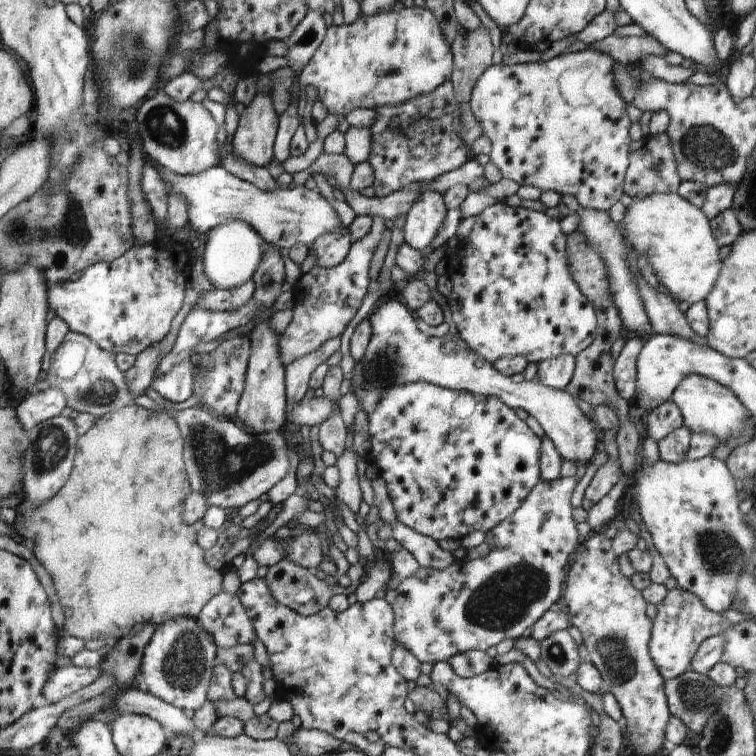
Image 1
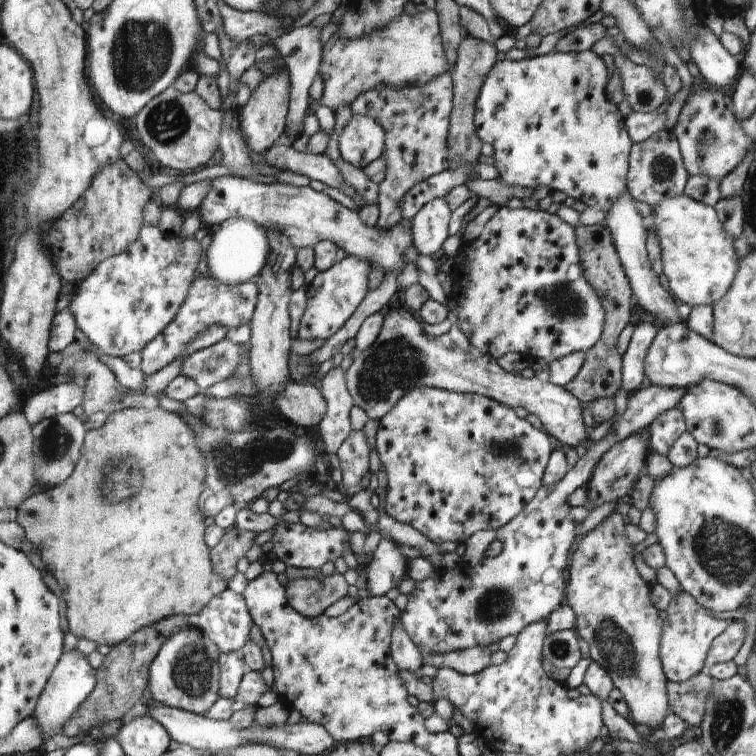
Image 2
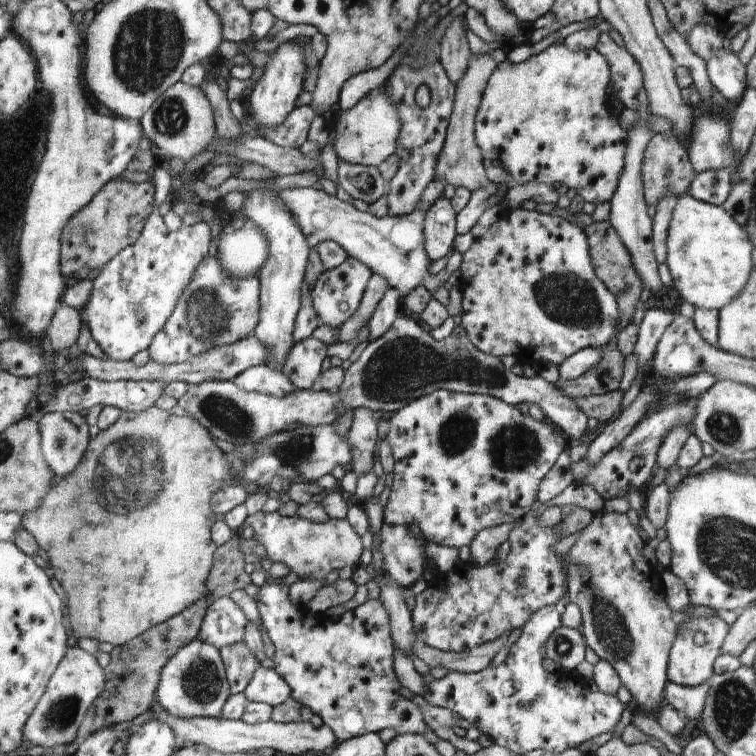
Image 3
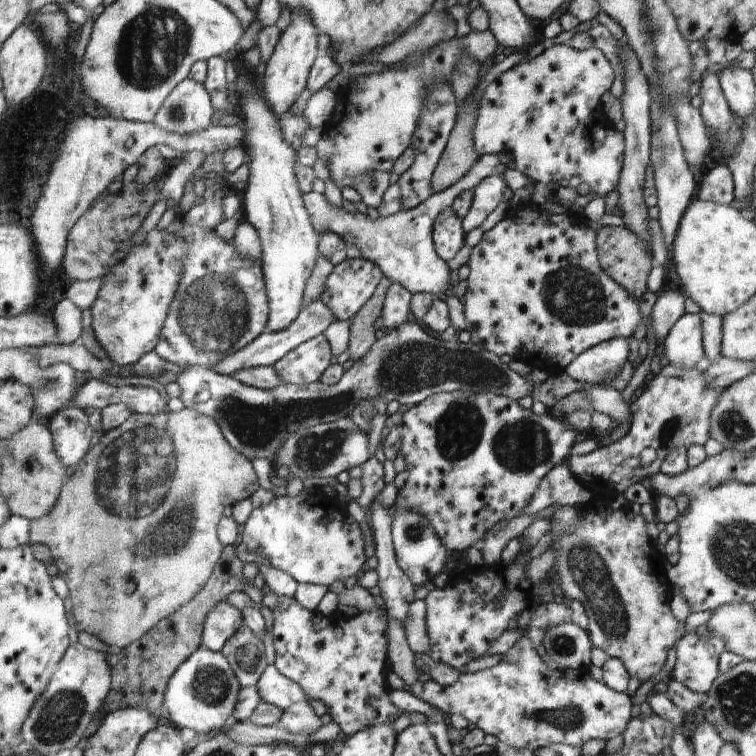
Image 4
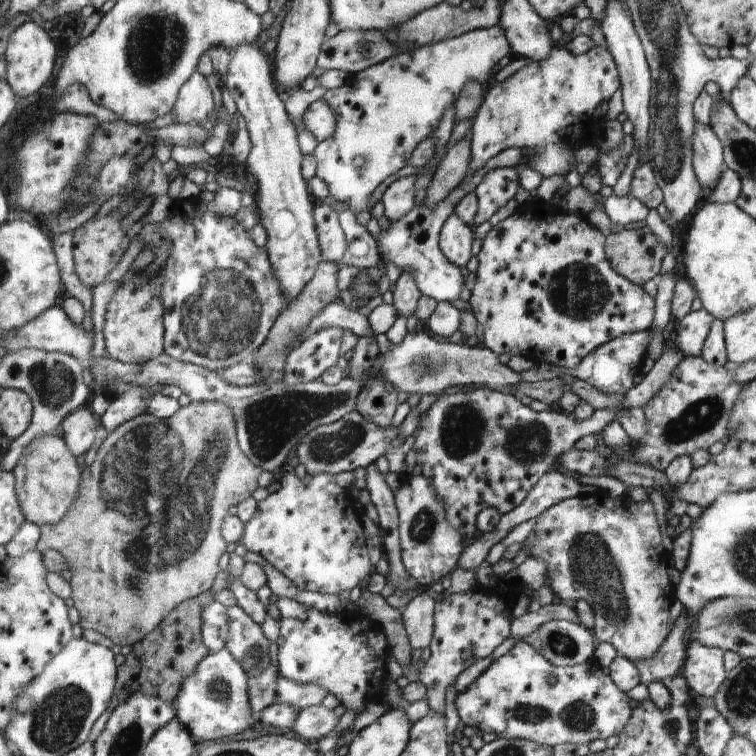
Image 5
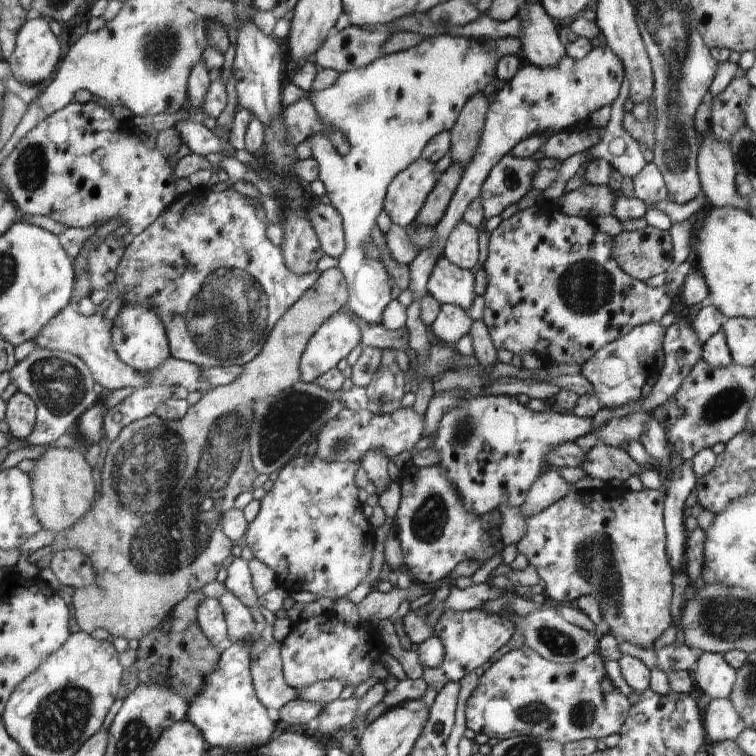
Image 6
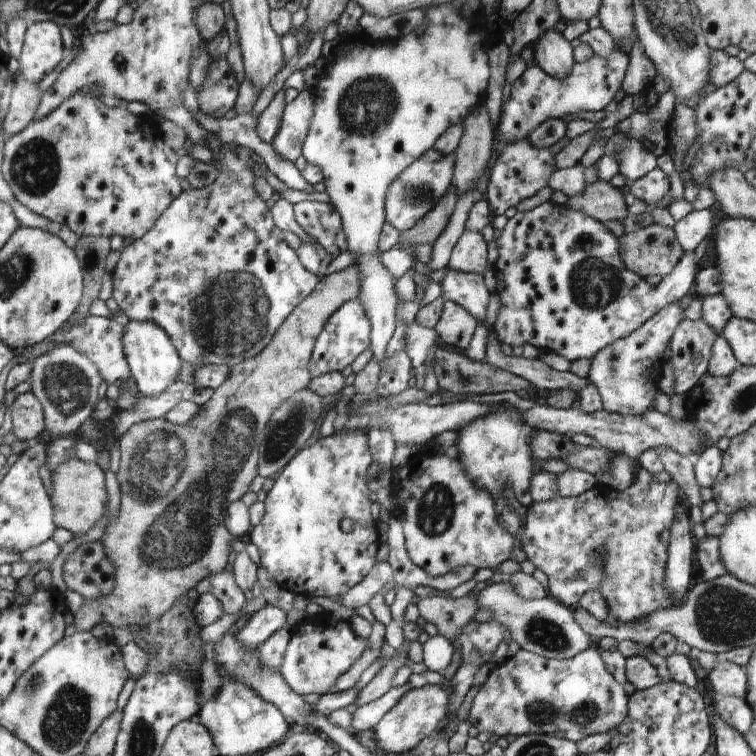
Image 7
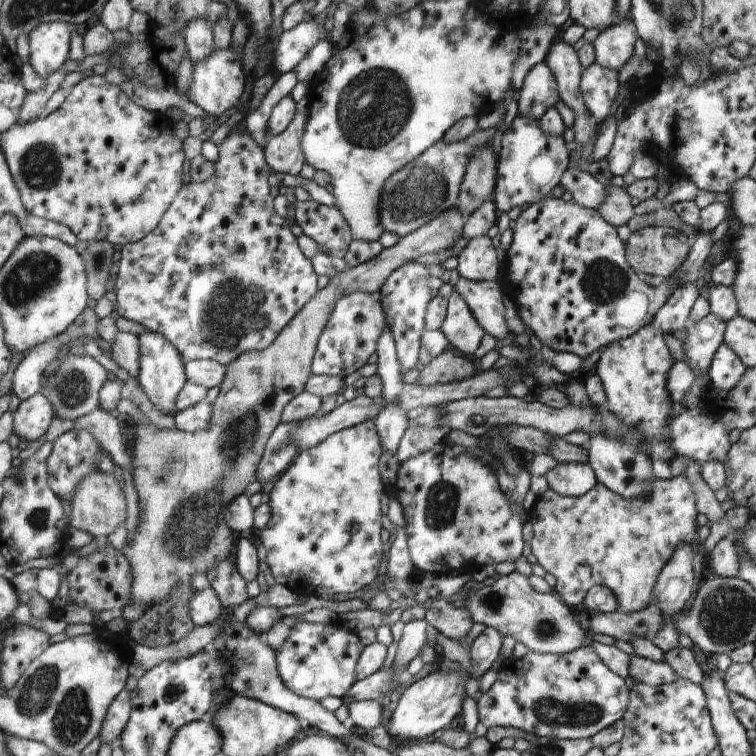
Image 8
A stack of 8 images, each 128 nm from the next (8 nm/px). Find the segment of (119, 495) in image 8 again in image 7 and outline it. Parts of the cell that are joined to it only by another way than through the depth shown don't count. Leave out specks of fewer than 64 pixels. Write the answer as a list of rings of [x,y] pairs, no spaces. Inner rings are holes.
[[[70,458],[60,470],[52,473],[54,506],[56,506],[56,522],[59,528],[64,528],[76,536],[89,532],[100,522],[105,514],[110,517],[108,509],[108,490],[106,490],[106,470],[98,463],[84,462],[80,458]]]

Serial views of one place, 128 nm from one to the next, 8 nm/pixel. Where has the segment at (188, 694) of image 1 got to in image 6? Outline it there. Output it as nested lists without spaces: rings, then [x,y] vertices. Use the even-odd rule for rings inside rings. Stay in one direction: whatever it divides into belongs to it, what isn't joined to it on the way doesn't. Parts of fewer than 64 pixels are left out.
[[[252,640],[228,644],[218,658],[218,668],[206,678],[206,686],[201,694],[191,700],[189,718],[201,728],[212,747],[230,749],[232,744],[254,744],[256,740],[262,740],[258,742],[258,747],[266,746],[268,736],[274,730],[274,719],[269,708],[258,699],[253,684],[253,646]]]

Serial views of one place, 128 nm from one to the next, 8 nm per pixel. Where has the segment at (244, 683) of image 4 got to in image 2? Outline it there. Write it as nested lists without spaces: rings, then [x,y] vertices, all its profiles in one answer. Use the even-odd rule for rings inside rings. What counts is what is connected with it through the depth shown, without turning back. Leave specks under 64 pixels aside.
[[[241,651],[220,653],[221,688],[220,696],[233,699],[240,692],[248,668],[245,664],[245,656]]]

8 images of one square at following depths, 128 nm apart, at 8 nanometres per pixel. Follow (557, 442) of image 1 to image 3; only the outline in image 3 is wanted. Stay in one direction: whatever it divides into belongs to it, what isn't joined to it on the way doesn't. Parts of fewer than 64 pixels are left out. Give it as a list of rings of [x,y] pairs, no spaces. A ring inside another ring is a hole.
[[[398,316],[388,332],[380,338],[376,338],[376,340],[369,341],[368,346],[358,356],[358,360],[345,371],[343,382],[336,394],[330,394],[330,392],[323,389],[314,391],[310,388],[295,389],[288,396],[276,398],[276,396],[242,390],[234,384],[232,379],[230,381],[208,380],[202,385],[190,384],[189,392],[183,397],[181,404],[194,418],[198,418],[214,434],[215,438],[224,442],[231,442],[236,446],[244,446],[244,444],[250,444],[250,442],[260,444],[268,436],[278,434],[282,430],[288,430],[292,423],[309,426],[331,425],[344,412],[350,413],[350,410],[370,408],[372,411],[382,410],[384,413],[395,413],[409,405],[410,402],[417,401],[418,398],[441,389],[456,393],[489,395],[514,407],[518,407],[518,404],[538,404],[540,410],[544,413],[544,417],[547,416],[548,420],[560,429],[570,443],[580,442],[584,432],[586,432],[587,415],[577,406],[574,399],[562,394],[555,385],[551,385],[538,375],[534,378],[526,378],[524,375],[516,376],[502,364],[500,358],[485,354],[478,350],[476,346],[473,346],[472,340],[459,328],[456,333],[444,338],[444,340],[434,339],[410,316]]]

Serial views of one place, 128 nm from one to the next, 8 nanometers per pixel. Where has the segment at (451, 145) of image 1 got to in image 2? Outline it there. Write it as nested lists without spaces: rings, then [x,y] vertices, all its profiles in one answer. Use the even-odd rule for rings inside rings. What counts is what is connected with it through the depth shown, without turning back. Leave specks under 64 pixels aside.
[[[450,72],[442,74],[441,77],[434,78],[425,86],[404,86],[404,88],[392,88],[392,86],[379,85],[373,90],[363,93],[357,101],[351,103],[353,113],[363,113],[372,115],[382,127],[386,130],[385,153],[381,156],[384,158],[385,176],[382,183],[378,185],[379,196],[377,200],[380,214],[378,230],[392,228],[402,220],[402,196],[420,182],[428,180],[432,176],[448,169],[448,130],[449,117],[453,108],[453,81]],[[345,255],[334,266],[330,266],[324,272],[318,272],[312,280],[310,287],[306,289],[308,301],[306,310],[300,322],[298,339],[328,339],[356,312],[362,300],[369,294],[367,283],[372,266],[366,260],[358,260],[354,256]]]

